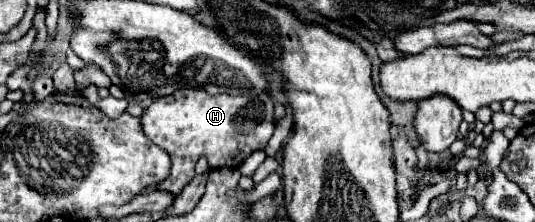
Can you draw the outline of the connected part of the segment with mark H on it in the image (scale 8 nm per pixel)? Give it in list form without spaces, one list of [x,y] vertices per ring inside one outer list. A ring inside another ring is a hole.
[[[176,90],[170,96],[156,98],[142,114],[140,124],[144,134],[160,148],[170,154],[172,168],[164,182],[154,188],[170,194],[180,194],[182,188],[194,178],[194,164],[198,158],[206,158],[208,166],[214,168],[238,168],[244,158],[256,150],[264,150],[274,132],[274,106],[248,108],[248,98],[218,94],[210,96],[204,90]]]

